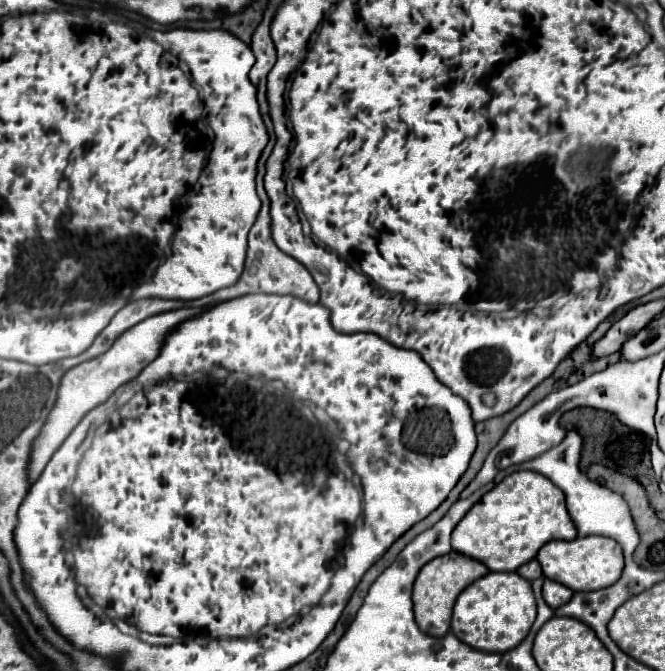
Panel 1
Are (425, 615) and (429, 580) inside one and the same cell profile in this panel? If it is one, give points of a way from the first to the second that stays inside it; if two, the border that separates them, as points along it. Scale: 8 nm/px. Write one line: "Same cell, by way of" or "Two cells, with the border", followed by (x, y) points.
Same cell, by way of (420, 597)

